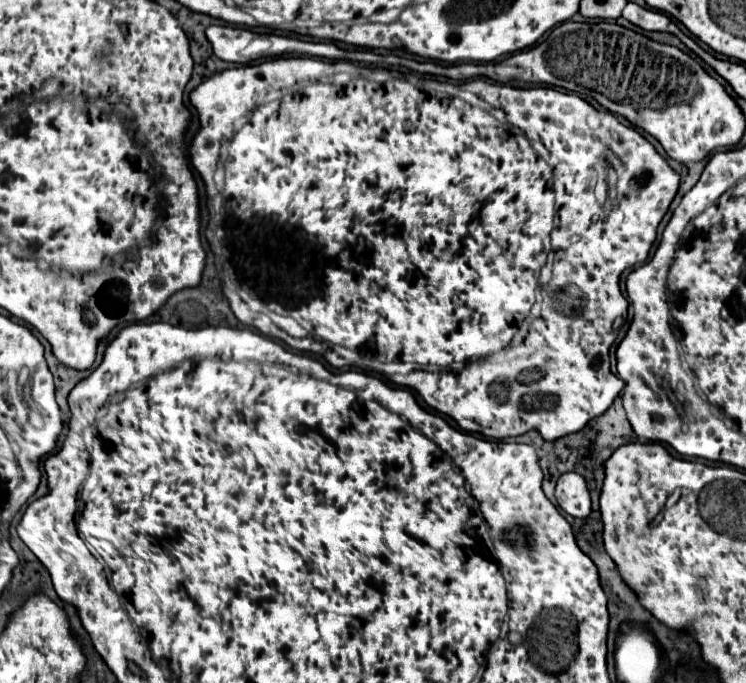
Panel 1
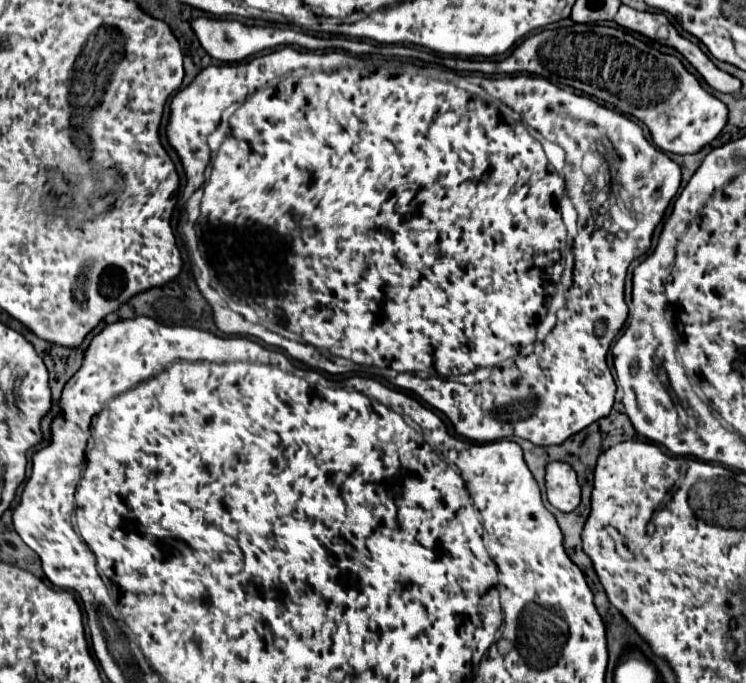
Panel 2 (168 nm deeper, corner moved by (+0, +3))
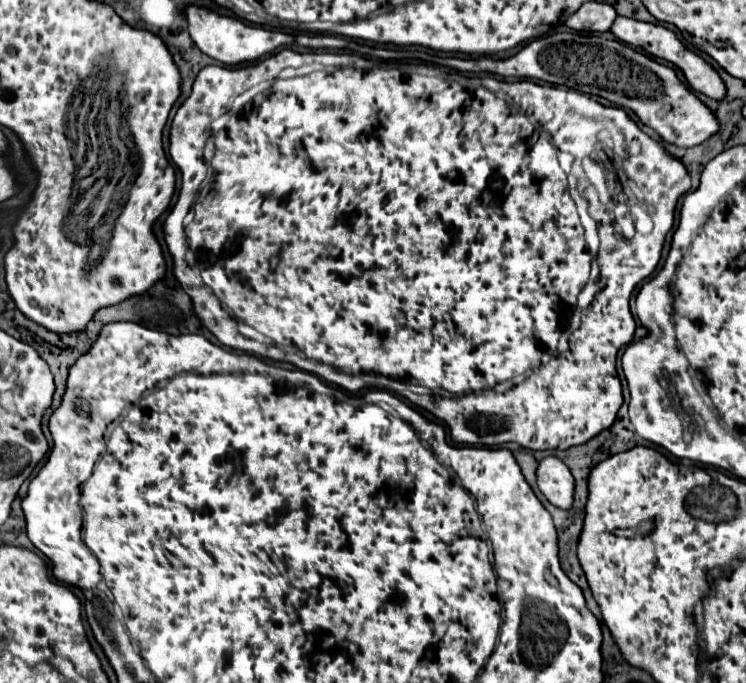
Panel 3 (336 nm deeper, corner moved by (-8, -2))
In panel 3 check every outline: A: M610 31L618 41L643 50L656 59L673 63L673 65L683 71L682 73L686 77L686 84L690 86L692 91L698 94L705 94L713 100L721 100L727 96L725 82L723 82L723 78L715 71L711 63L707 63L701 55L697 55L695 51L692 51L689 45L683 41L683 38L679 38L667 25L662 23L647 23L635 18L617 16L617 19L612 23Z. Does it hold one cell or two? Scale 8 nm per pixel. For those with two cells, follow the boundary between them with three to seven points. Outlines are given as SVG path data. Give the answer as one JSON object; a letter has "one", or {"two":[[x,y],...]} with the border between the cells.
{"A":"one"}

